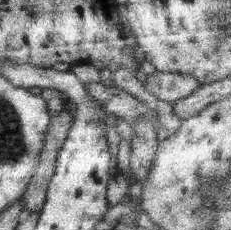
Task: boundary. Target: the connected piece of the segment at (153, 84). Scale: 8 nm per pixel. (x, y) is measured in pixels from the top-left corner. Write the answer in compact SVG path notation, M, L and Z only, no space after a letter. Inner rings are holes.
M177 72L152 73L142 84L147 92L154 94L159 100L166 100L169 103L185 98L202 85L190 74Z

